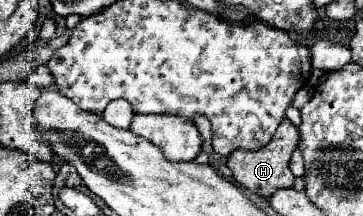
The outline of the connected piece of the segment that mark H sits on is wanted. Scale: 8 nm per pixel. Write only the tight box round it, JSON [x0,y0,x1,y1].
[228,118,298,198]

